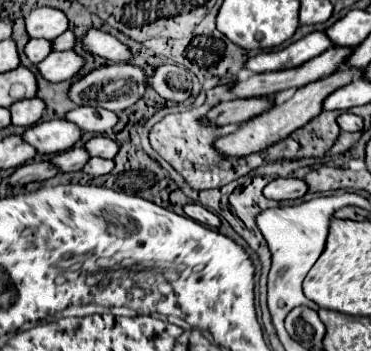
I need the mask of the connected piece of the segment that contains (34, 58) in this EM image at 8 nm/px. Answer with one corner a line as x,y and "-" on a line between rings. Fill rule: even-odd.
31,39
25,45
25,53
31,59
31,63
35,63
35,65
41,63
51,51
53,51
53,41
47,41
47,39

